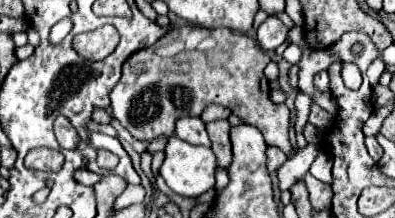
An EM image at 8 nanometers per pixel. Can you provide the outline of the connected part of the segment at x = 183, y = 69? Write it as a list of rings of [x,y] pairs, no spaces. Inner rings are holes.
[[[184,25],[168,33],[164,39],[156,41],[152,47],[144,47],[136,51],[128,63],[122,67],[122,77],[118,85],[112,89],[112,115],[122,123],[122,127],[138,141],[154,141],[156,137],[172,137],[174,123],[186,115],[200,115],[202,109],[210,103],[220,103],[228,107],[234,115],[244,119],[260,129],[264,141],[272,147],[278,147],[290,159],[294,147],[288,137],[290,127],[290,111],[286,105],[276,105],[270,101],[270,83],[264,77],[264,67],[270,63],[270,57],[258,47],[254,39],[244,33],[236,33],[230,29],[202,29]]]

